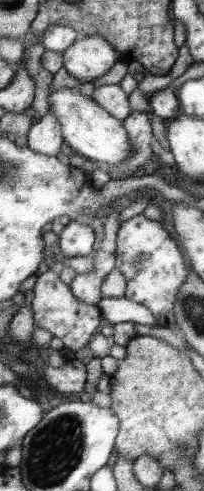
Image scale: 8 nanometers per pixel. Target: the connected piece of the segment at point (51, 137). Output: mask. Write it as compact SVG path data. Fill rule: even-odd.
M50 111L40 123L36 123L28 135L28 147L36 153L56 157L64 145L64 127L60 125L58 117Z

